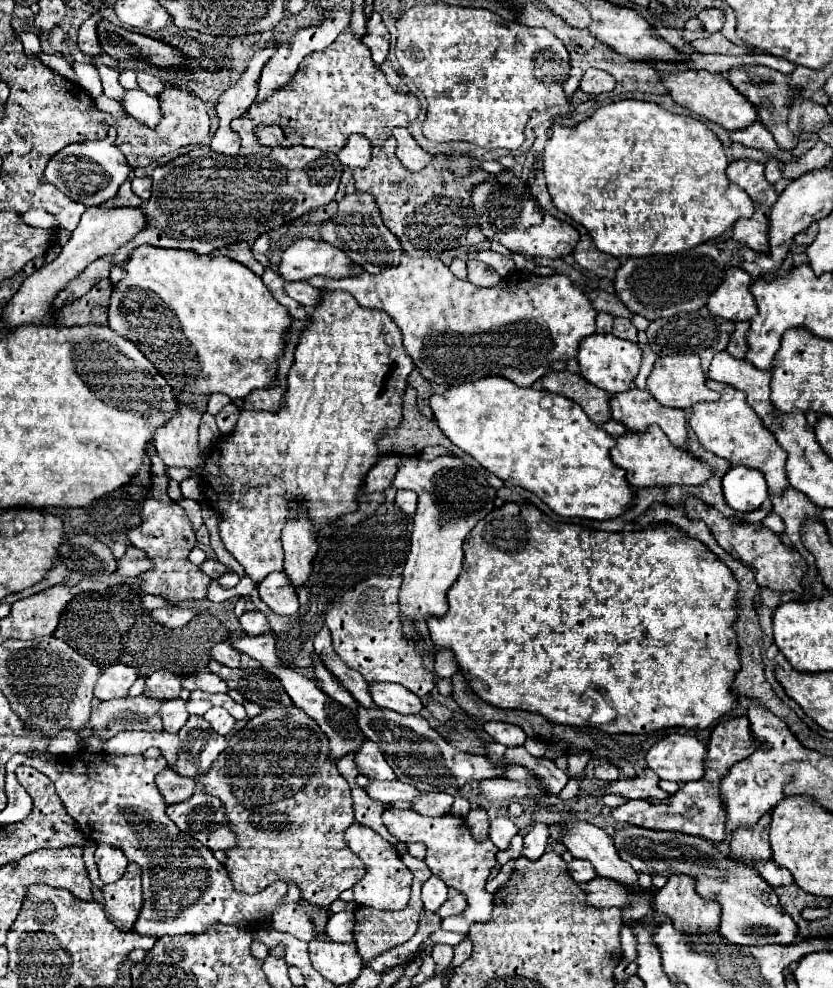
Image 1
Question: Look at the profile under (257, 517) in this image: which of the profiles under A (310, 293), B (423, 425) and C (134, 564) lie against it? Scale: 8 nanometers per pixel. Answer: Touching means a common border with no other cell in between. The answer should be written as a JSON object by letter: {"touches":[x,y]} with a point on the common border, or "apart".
{"A":{"touches":[319,301]},"B":{"touches":[394,427]},"C":"apart"}

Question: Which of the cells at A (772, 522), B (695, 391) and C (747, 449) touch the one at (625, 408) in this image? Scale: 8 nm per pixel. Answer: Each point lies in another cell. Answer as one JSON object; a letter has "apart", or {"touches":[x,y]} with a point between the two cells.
{"A":"apart","B":{"touches":[662,403]},"C":{"touches":[687,421]}}

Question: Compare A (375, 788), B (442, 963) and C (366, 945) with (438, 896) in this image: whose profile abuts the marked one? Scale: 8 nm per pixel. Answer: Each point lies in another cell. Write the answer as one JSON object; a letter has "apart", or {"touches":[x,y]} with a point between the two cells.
{"A":"apart","B":"apart","C":{"touches":[420,892]}}

